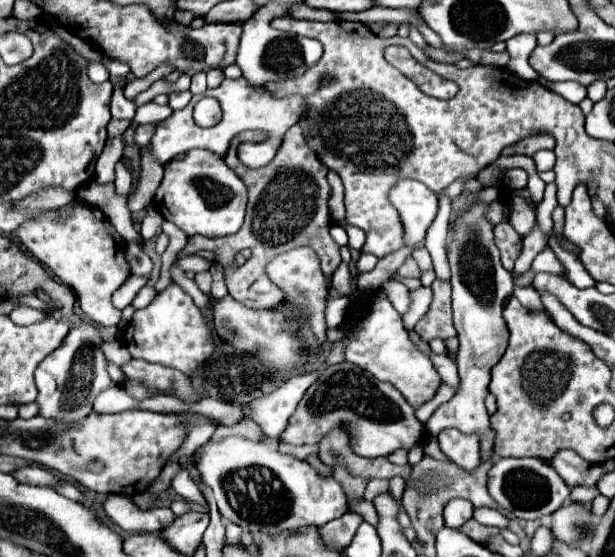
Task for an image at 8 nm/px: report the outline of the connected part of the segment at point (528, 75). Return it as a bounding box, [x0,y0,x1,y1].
[506,35,536,79]

